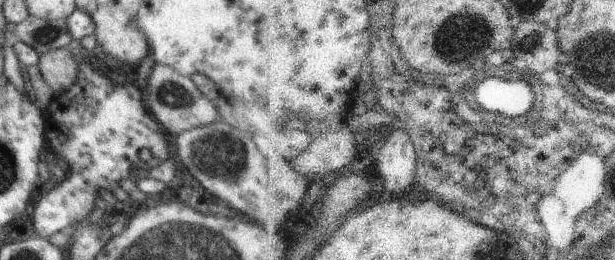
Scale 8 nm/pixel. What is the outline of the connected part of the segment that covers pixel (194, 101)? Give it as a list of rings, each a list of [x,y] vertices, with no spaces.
[[[155,64],[145,83],[145,89],[147,89],[149,109],[151,109],[151,113],[155,113],[153,117],[171,135],[209,126],[220,119],[212,99],[203,95],[189,76],[181,75],[176,69],[167,67],[167,65]]]

